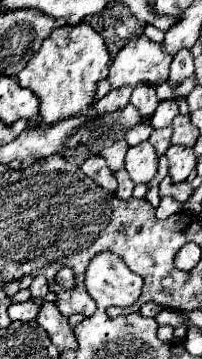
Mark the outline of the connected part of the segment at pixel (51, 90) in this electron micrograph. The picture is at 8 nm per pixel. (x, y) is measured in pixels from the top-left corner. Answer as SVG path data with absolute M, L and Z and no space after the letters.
M80 22L78 26L54 28L50 38L46 38L40 50L30 58L26 68L18 72L18 84L22 88L30 88L40 98L40 120L44 124L54 124L64 118L80 114L94 102L96 84L108 76L108 66L110 66L110 56L108 56L104 38L88 22Z

